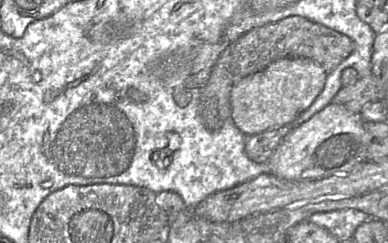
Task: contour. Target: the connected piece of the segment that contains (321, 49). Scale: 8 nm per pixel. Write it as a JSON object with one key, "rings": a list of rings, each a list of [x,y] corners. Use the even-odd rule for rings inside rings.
{"rings":[[[289,16],[254,28],[231,42],[219,55],[201,92],[199,115],[202,123],[208,130],[218,130],[231,118],[231,92],[236,83],[264,70],[276,60],[308,58],[329,73],[347,58],[354,48],[355,44],[348,36],[302,16]]]}

